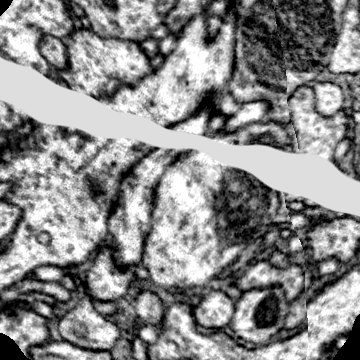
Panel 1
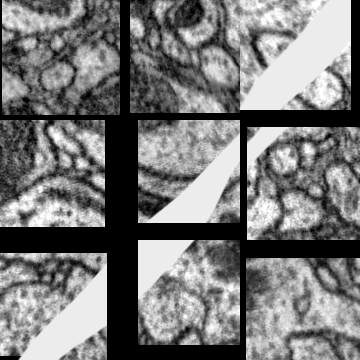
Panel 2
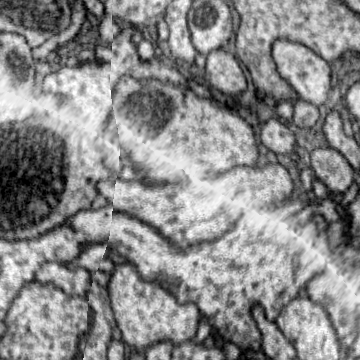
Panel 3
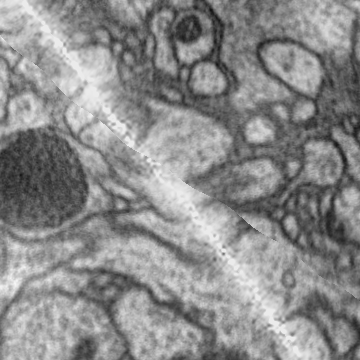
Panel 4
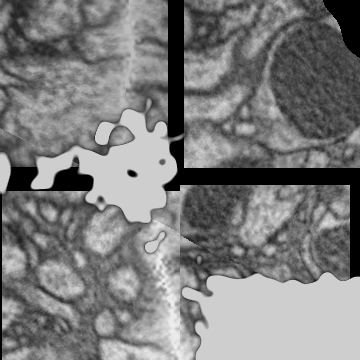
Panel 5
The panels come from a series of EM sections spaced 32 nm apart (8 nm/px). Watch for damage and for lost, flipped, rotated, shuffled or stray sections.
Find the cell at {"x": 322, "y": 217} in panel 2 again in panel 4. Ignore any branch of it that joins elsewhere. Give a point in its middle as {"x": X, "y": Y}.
{"x": 255, "y": 179}

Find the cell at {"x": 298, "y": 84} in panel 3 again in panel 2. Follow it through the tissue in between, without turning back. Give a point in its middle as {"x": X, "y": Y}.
{"x": 319, "y": 88}

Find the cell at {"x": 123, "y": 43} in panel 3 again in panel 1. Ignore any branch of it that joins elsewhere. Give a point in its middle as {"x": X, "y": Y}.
{"x": 318, "y": 137}

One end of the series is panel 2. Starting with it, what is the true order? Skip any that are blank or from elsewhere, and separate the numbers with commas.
2, 1, 4, 5, 3

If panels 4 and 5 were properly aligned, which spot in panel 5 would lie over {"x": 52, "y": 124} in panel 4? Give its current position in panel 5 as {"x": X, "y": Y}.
{"x": 339, "y": 143}

